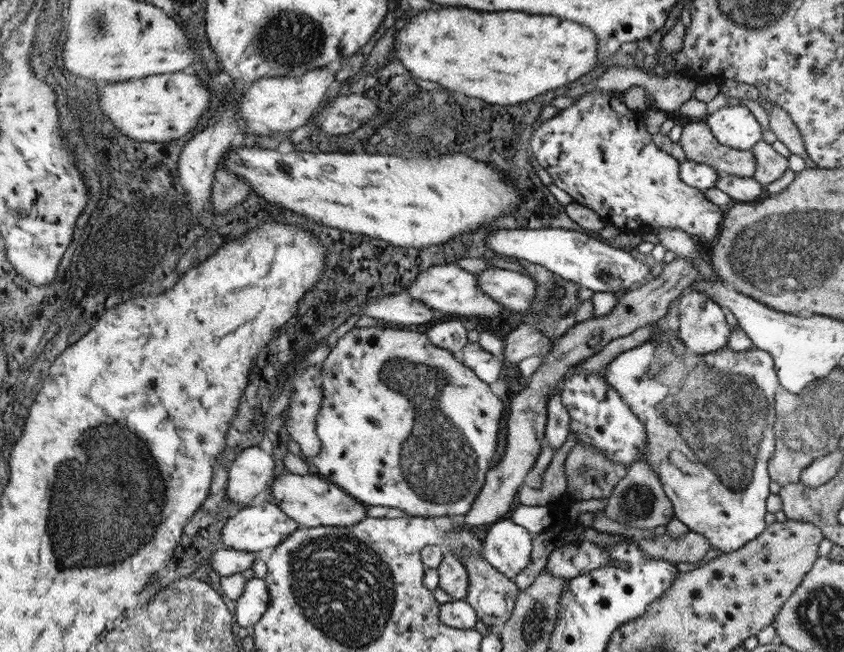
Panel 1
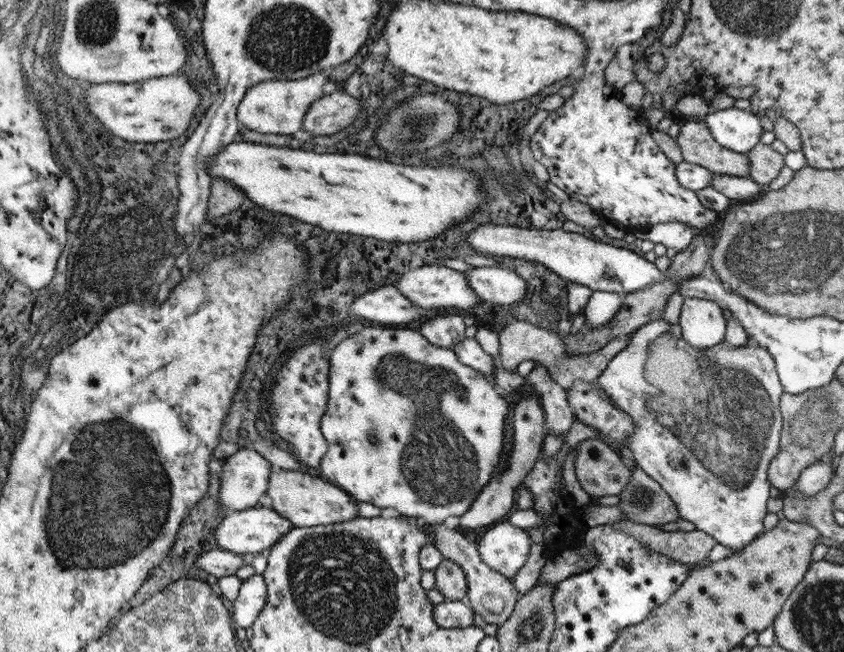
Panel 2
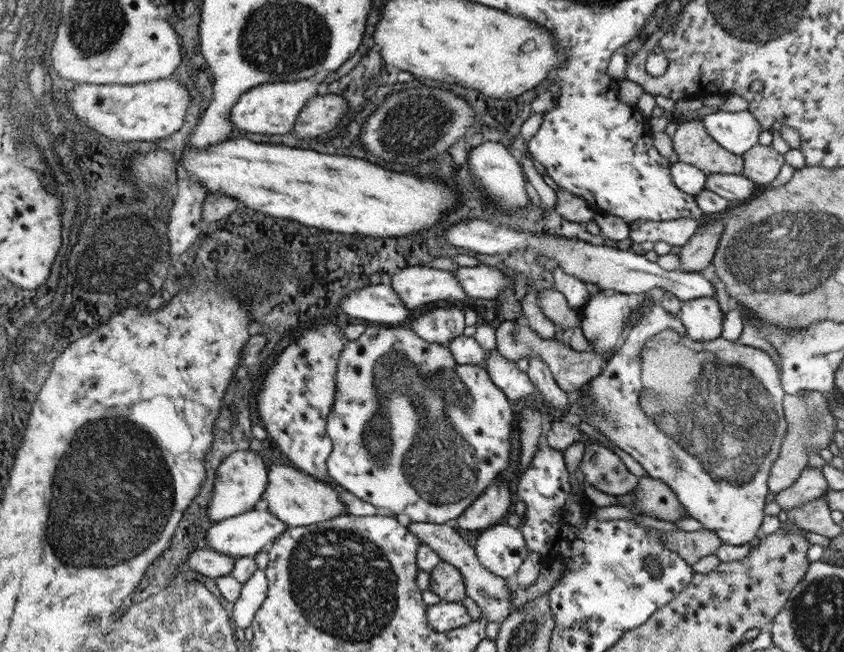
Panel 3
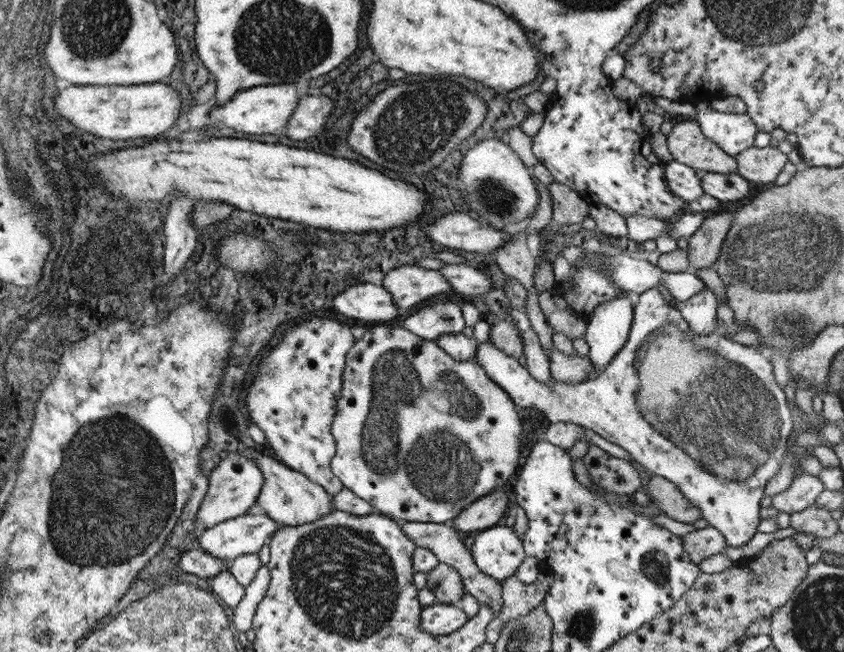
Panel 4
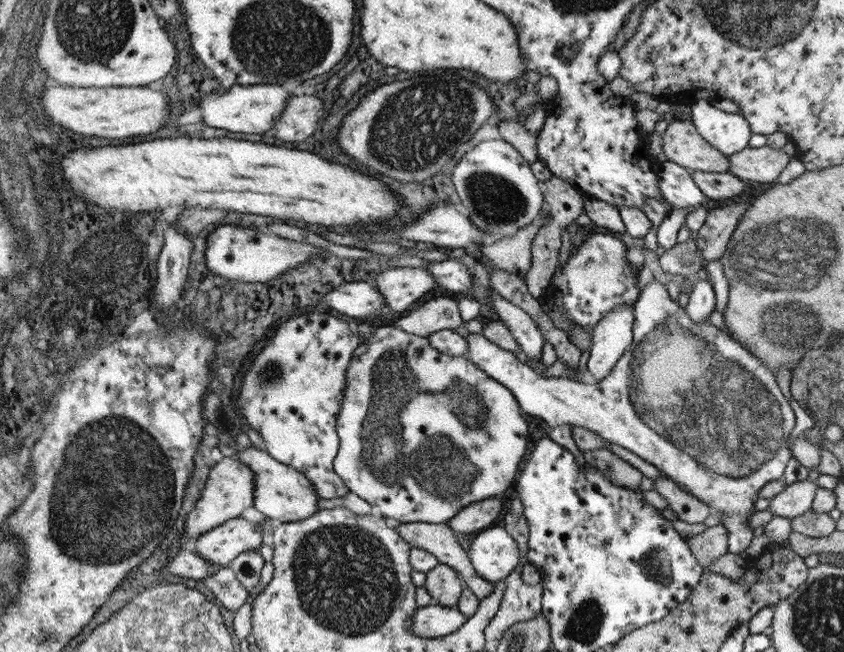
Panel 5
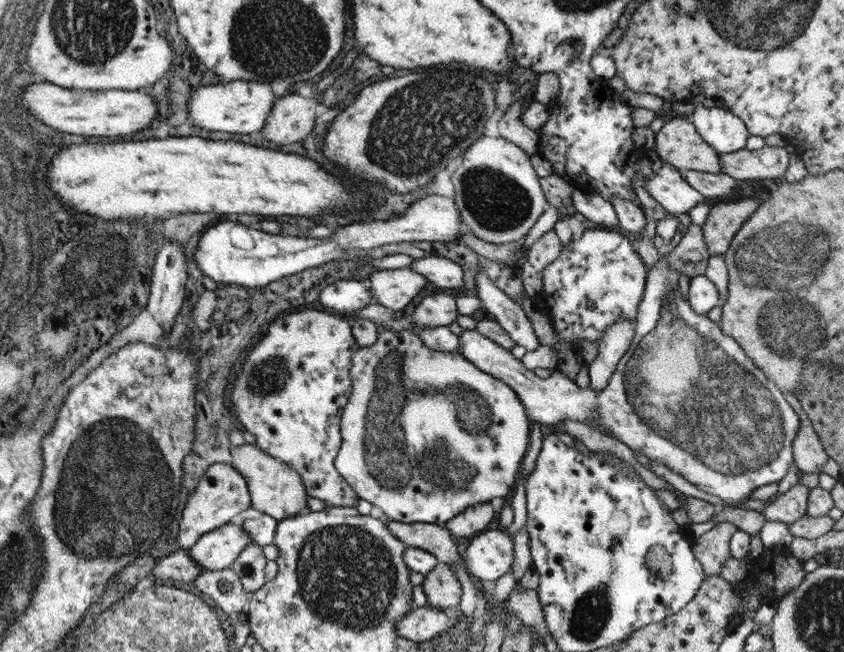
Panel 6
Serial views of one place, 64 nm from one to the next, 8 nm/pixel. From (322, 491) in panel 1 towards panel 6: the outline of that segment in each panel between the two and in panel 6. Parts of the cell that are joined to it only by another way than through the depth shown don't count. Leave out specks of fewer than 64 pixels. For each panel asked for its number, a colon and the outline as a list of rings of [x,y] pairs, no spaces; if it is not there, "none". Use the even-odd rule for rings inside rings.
2: [[[273,468],[269,476],[267,496],[271,498],[271,508],[277,514],[281,514],[287,522],[291,522],[293,528],[329,526],[329,524],[349,522],[353,518],[359,518],[357,504],[347,492],[325,482],[321,476],[309,474],[309,472],[291,472],[291,470]]]
3: [[[265,464],[265,474],[267,474],[267,486],[261,498],[267,502],[267,512],[271,512],[277,520],[281,520],[287,528],[313,526],[317,522],[327,522],[337,516],[347,516],[335,488],[319,484],[313,478],[301,474],[299,470],[293,470],[291,466]]]
4: [[[259,448],[251,450],[249,454],[251,454],[253,462],[255,462],[255,468],[263,476],[263,484],[261,484],[261,492],[259,492],[259,498],[257,498],[257,506],[261,506],[265,516],[269,516],[275,524],[281,524],[281,526],[303,526],[303,524],[315,522],[315,520],[319,520],[325,514],[335,510],[331,506],[333,496],[329,496],[323,490],[323,486],[319,486],[315,482],[309,482],[303,474],[299,474],[299,472],[295,472],[291,468],[285,468],[271,454],[265,454]]]
5: [[[245,448],[245,450],[237,450],[235,458],[239,462],[243,462],[245,468],[249,468],[249,472],[253,472],[255,476],[255,490],[253,490],[253,508],[259,510],[261,514],[265,514],[267,520],[273,520],[275,524],[285,524],[285,522],[301,522],[313,514],[317,514],[317,490],[313,484],[309,484],[305,480],[305,476],[297,474],[297,470],[283,466],[281,462],[277,462],[275,458],[271,458],[267,452]]]
6: [[[243,444],[243,446],[233,446],[229,452],[231,460],[229,466],[241,474],[241,478],[247,484],[247,490],[251,494],[251,508],[259,510],[261,514],[269,514],[273,520],[285,520],[285,518],[293,518],[297,514],[305,514],[307,510],[307,494],[305,494],[305,486],[301,482],[301,478],[289,470],[289,466],[285,466],[283,462],[279,462],[277,458],[265,454],[261,448]]]

